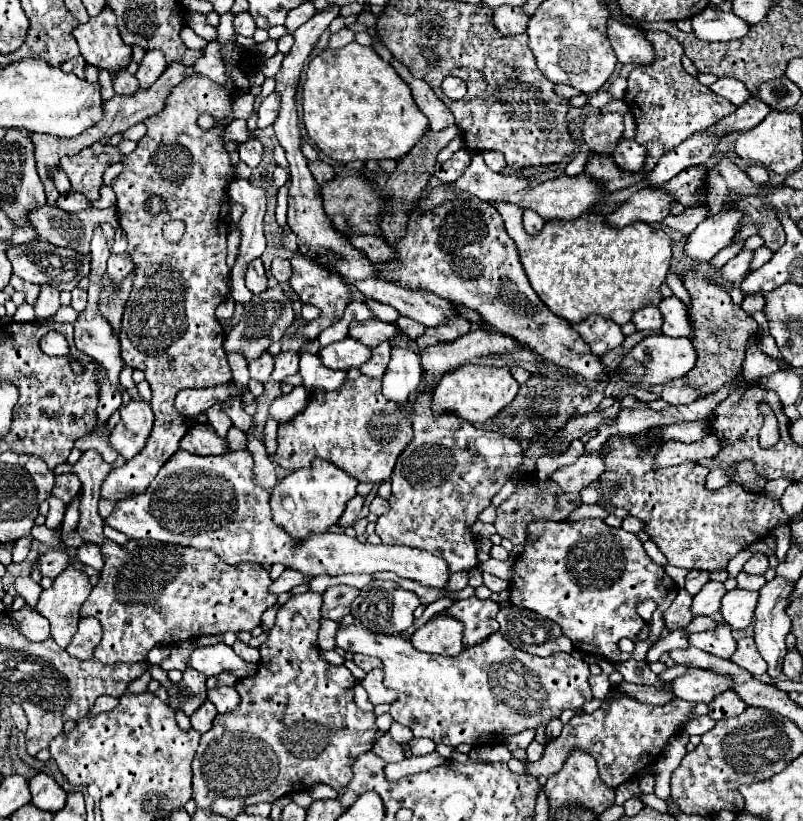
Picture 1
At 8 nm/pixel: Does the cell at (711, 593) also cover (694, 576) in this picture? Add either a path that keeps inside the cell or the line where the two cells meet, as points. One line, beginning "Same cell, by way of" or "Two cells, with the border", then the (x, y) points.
Two cells, with the border (692, 598), (695, 597), (695, 595), (697, 595), (697, 593), (699, 593), (699, 591), (701, 591), (701, 589), (703, 589), (703, 587), (710, 580)

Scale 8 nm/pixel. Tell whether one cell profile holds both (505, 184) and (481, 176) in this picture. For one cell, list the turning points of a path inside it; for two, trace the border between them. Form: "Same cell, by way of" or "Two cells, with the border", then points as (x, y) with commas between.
Same cell, by way of (493, 182)

